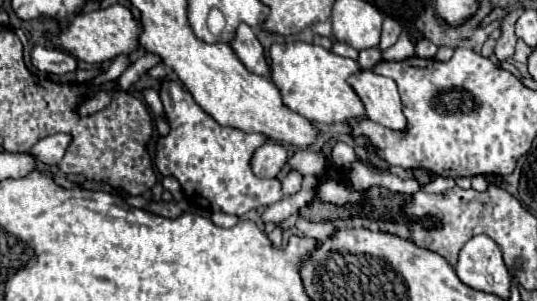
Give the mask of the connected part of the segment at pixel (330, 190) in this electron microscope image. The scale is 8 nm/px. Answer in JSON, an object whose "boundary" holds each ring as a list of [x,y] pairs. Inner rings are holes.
{"boundary":[[[325,182],[317,188],[317,198],[325,200],[325,202],[331,202],[331,204],[337,204],[337,206],[343,206],[343,204],[353,204],[353,202],[361,202],[363,194],[361,192],[353,192],[349,190],[343,182]]]}

